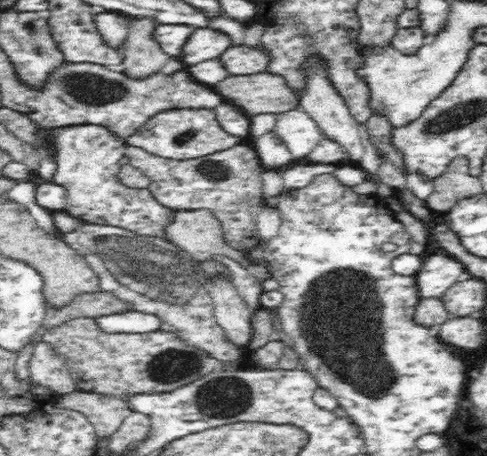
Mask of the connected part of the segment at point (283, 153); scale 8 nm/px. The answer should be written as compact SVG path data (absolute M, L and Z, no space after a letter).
M274 133L265 134L251 145L264 171L280 171L280 168L286 168L293 162L292 155Z

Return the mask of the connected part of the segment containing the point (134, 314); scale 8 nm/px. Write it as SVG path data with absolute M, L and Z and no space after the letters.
M136 310L104 316L98 319L98 322L104 332L112 334L146 334L163 329L162 319L159 316Z

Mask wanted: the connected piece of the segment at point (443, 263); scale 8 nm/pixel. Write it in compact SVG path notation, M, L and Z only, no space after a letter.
M430 256L414 276L419 299L440 299L456 283L470 280L471 276L452 257Z

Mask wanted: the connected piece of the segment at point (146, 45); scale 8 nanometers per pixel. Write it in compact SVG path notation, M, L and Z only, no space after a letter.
M131 19L127 41L122 50L122 70L124 77L141 81L160 74L170 56L165 54L150 34L156 24L150 19Z

